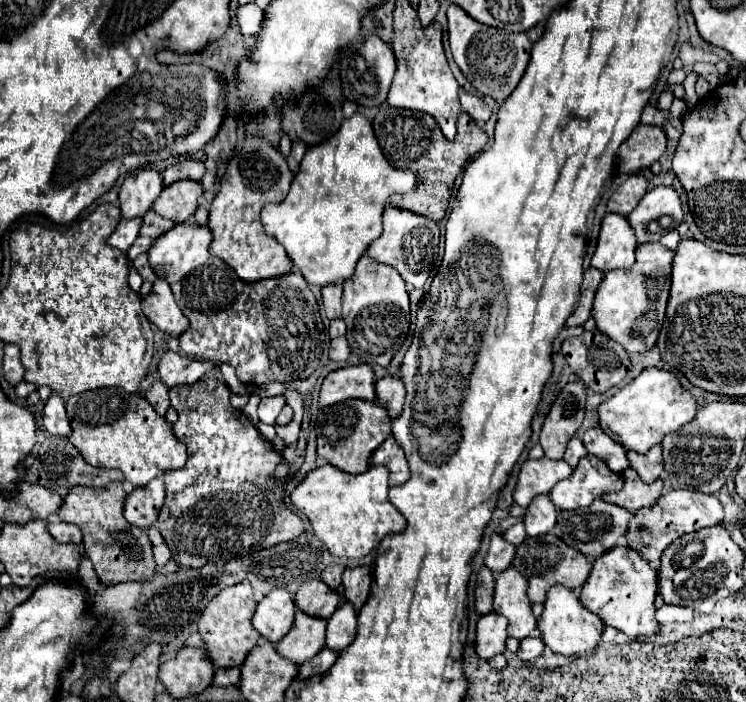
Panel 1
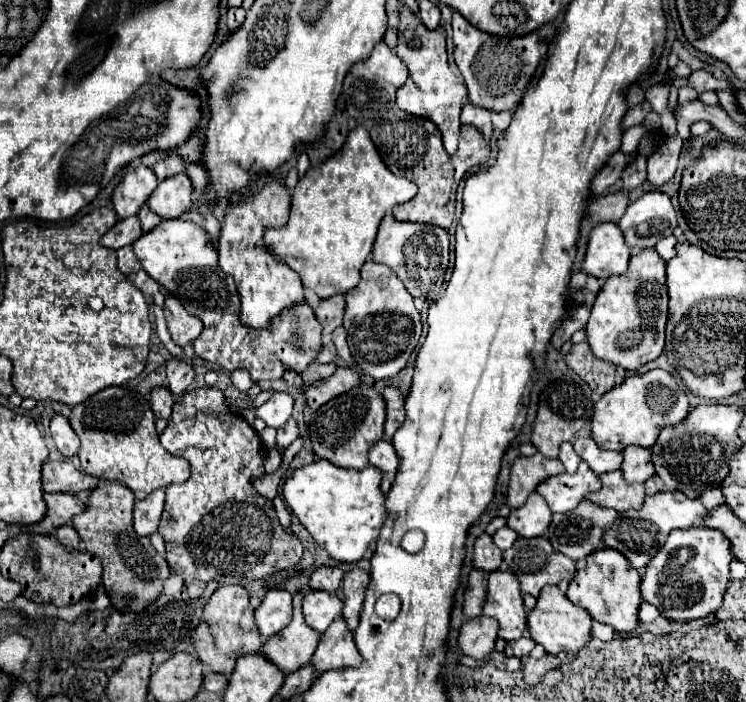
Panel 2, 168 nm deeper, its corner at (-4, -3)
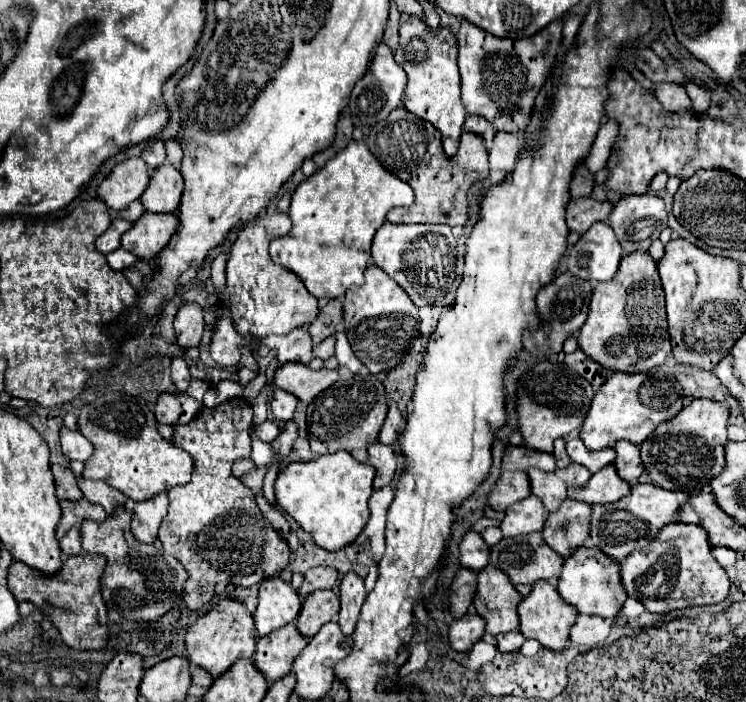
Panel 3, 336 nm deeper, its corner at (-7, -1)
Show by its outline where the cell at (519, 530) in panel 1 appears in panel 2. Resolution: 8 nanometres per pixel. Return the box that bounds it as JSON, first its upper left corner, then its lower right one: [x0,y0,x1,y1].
[492,527,518,551]

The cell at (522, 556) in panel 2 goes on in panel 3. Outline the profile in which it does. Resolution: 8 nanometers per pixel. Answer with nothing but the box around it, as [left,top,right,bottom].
[489,533,565,585]

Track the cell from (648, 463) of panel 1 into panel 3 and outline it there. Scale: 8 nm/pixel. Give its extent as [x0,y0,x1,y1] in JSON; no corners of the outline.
[613,441,645,483]

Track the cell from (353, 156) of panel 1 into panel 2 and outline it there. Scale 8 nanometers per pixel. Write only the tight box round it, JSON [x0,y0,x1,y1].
[264,127,416,299]

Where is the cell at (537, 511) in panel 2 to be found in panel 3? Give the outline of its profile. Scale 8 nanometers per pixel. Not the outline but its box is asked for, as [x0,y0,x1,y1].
[499,495,545,537]

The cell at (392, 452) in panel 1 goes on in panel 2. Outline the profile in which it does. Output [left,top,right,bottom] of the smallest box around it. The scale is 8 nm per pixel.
[368,439,398,493]

